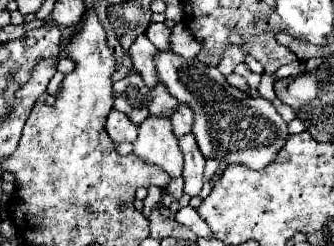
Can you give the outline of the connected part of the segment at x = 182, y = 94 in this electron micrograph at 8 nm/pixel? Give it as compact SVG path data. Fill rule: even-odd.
M161 51L155 59L159 81L171 91L179 103L187 103L193 113L193 135L201 153L209 159L217 159L225 165L245 165L253 171L261 171L265 163L271 163L277 151L285 145L287 123L281 119L271 101L263 97L251 97L231 87L217 67L211 67L199 59L183 59L175 53Z

